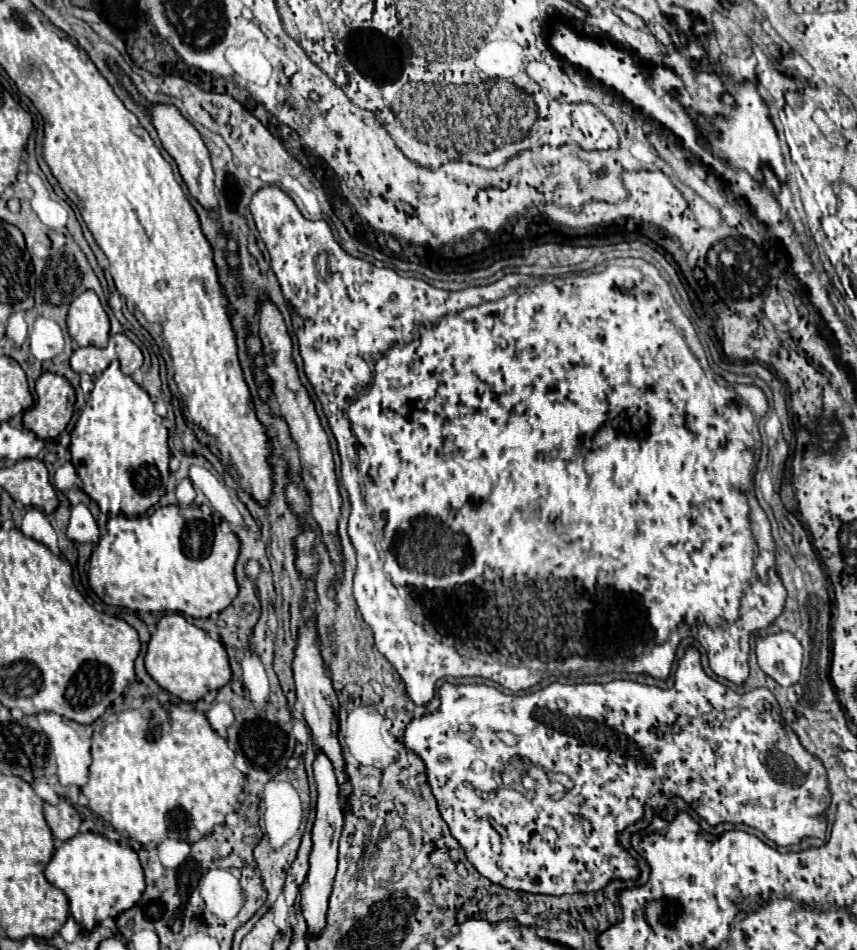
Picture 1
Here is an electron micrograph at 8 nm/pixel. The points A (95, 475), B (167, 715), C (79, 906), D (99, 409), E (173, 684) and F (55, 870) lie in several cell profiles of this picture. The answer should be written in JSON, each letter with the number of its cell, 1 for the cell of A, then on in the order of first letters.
{"A":1,"B":2,"C":3,"D":1,"E":4,"F":3}

